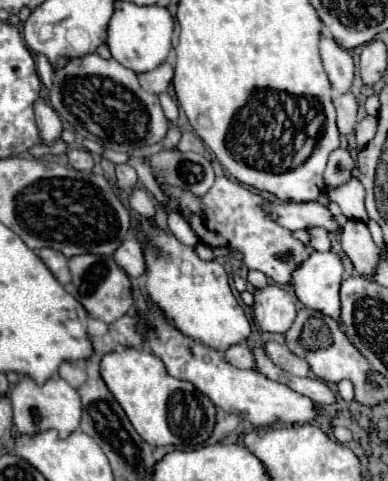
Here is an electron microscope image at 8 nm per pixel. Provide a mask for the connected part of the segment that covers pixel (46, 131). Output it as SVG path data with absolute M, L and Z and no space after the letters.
M43 98L35 100L35 122L37 122L37 128L39 128L45 144L51 144L51 142L59 140L61 120L59 120L57 112Z

